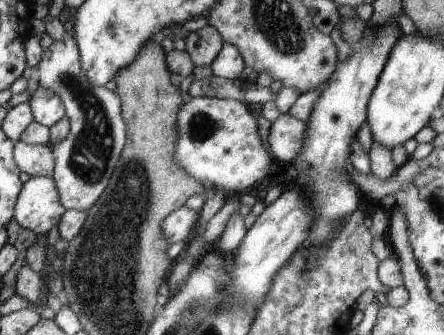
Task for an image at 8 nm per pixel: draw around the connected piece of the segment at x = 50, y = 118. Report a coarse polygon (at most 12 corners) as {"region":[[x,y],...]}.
{"region":[[36,87],[26,101],[33,121],[50,127],[65,116],[53,90]]}

